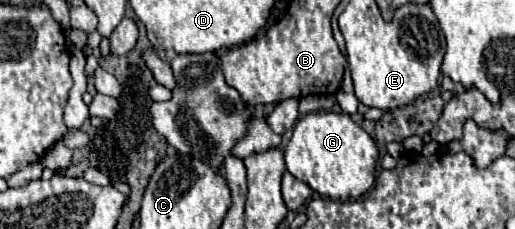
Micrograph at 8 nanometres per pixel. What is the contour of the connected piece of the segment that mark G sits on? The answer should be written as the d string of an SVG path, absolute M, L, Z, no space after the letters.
M345 112L305 114L297 122L293 138L285 148L287 170L297 180L309 184L315 192L329 196L331 200L349 200L365 194L375 182L377 158L379 152L373 138Z

